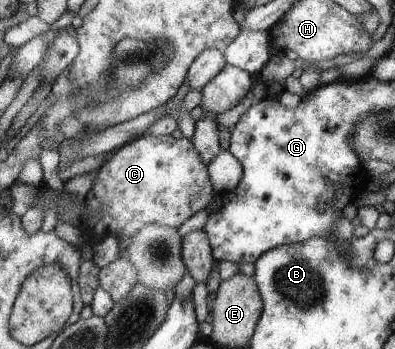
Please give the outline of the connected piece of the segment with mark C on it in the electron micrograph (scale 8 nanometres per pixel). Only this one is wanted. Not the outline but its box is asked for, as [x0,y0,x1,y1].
[78,134,216,246]

